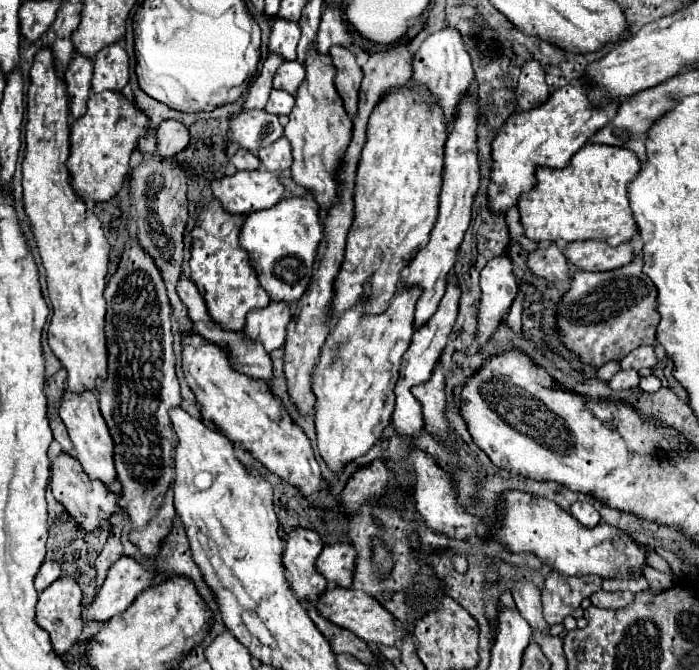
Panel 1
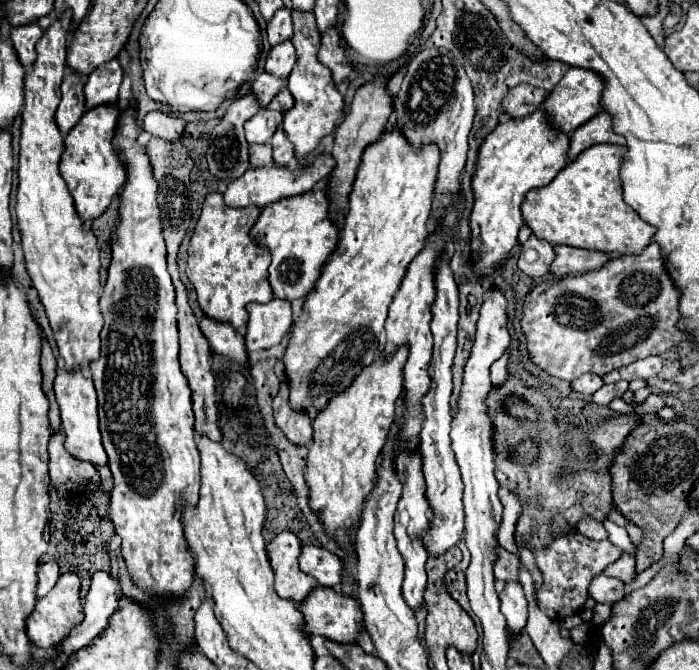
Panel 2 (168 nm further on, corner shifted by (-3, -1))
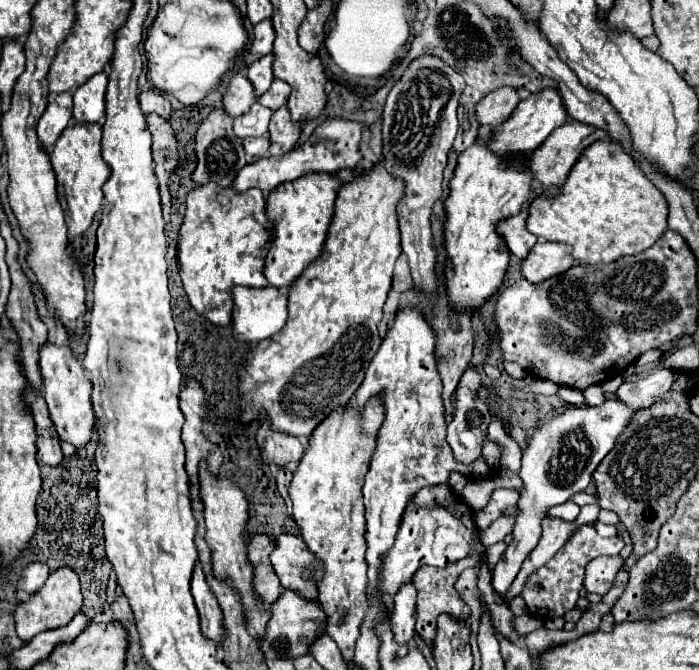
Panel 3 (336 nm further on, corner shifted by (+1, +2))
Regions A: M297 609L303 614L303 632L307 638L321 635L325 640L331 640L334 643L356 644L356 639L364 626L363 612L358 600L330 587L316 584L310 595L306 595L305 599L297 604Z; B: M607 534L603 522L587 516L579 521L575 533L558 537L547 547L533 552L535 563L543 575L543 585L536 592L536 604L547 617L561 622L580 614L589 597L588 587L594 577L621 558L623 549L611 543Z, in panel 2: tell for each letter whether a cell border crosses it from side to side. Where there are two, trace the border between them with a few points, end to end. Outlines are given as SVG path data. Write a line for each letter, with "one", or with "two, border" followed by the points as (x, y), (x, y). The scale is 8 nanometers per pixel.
A: one
B: two, border (576, 532), (581, 532), (594, 539), (607, 539)

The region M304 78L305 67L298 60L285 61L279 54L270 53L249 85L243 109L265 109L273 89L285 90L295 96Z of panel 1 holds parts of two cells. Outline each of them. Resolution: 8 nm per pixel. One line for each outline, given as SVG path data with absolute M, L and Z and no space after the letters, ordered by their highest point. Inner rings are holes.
M270 53L265 61L260 64L258 74L249 85L248 97L243 104L243 109L265 109L271 90L273 90L276 69L284 61L284 57L279 57L279 54Z
M298 60L284 61L284 63L276 69L273 79L273 89L285 90L292 96L298 92L298 88L302 85L305 78L305 67Z

